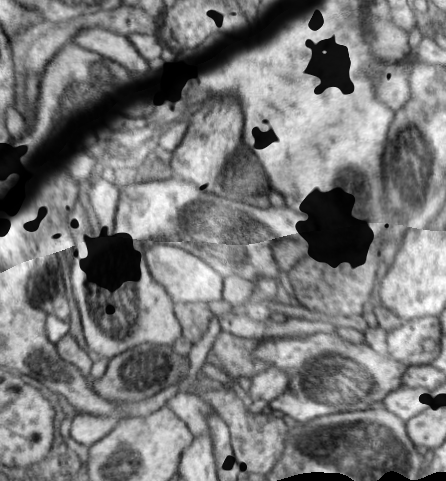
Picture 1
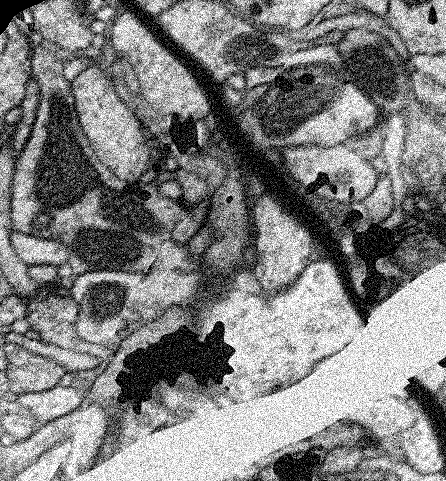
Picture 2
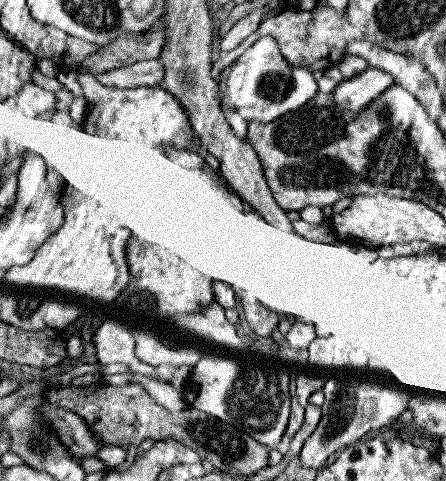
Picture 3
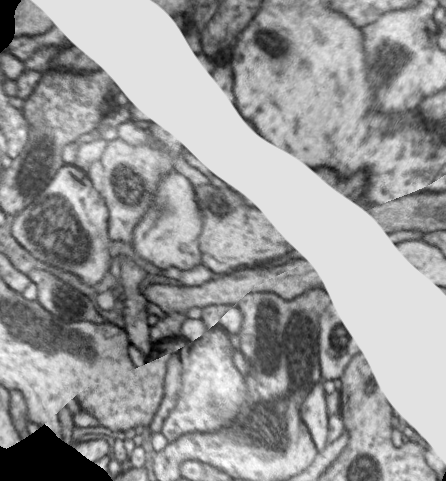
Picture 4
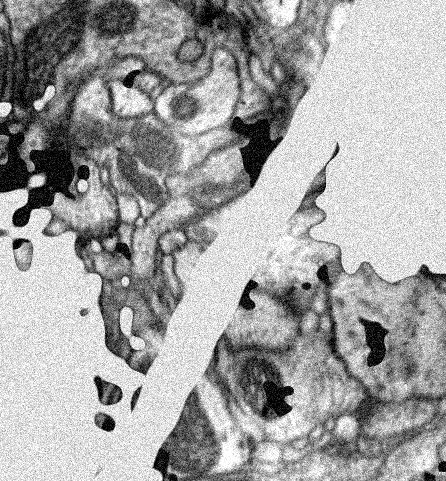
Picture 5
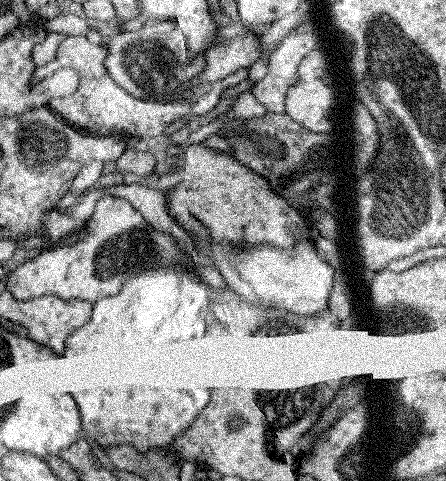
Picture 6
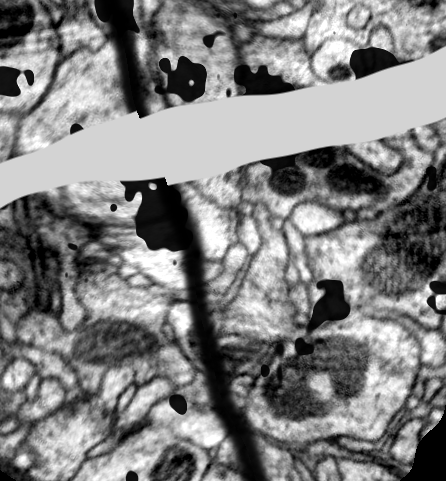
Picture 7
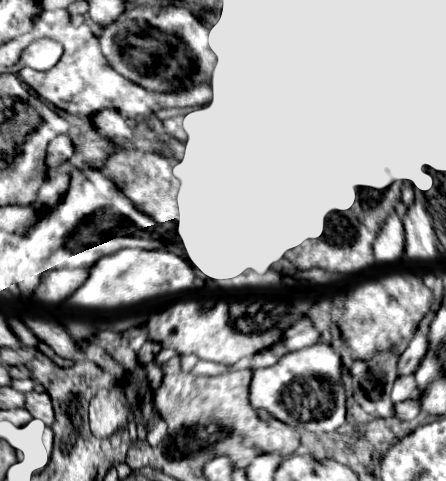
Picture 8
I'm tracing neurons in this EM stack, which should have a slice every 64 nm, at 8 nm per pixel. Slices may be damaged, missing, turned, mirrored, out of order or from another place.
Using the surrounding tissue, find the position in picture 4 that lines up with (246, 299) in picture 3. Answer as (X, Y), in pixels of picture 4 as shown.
(187, 295)

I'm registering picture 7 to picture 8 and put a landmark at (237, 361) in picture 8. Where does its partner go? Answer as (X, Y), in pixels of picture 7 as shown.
(175, 287)

